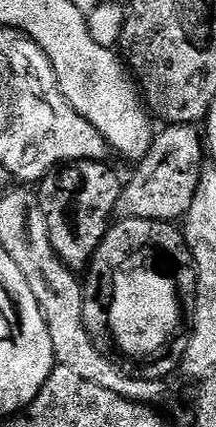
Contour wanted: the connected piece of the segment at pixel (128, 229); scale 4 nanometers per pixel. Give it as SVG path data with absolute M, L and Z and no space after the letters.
M127 217L115 220L111 224L110 230L104 235L100 247L96 247L94 257L85 270L82 287L82 294L84 295L84 327L88 331L92 343L96 343L96 347L101 353L109 354L110 349L112 349L110 304L114 298L114 278L118 276L120 270L127 264L125 261L133 253L138 253L141 249L148 248L149 245L155 245L156 248L163 249L176 264L186 265L179 273L176 273L176 283L183 294L192 295L195 291L197 273L191 265L190 249L187 247L183 230L177 224L169 221L128 219Z

